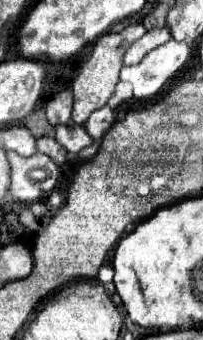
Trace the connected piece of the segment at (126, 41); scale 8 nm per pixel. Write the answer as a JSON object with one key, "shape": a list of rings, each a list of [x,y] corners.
{"shape":[[[135,23],[135,25],[125,27],[121,33],[105,33],[105,35],[101,35],[97,39],[91,57],[85,61],[85,65],[81,67],[81,73],[77,75],[77,79],[71,85],[73,99],[75,99],[75,105],[73,105],[73,123],[83,125],[87,121],[87,117],[95,109],[103,107],[109,101],[109,97],[115,91],[115,85],[119,83],[119,71],[123,67],[123,55],[125,55],[125,51],[129,49],[129,45],[133,41],[137,41],[139,37],[143,37],[145,31],[147,29],[141,23]]]}

